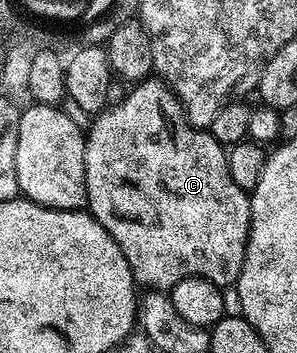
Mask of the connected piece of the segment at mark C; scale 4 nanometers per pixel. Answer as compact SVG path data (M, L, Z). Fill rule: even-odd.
M147 78L137 81L131 88L134 89L119 104L111 103L105 110L97 113L93 117L94 125L85 133L86 203L90 215L100 222L100 226L104 226L104 230L108 230L108 234L112 234L116 246L124 250L124 258L128 258L128 266L132 270L135 281L143 289L169 290L176 286L176 282L189 276L203 276L219 286L237 285L238 275L244 266L246 243L250 237L250 197L247 189L236 186L236 182L232 182L232 174L228 174L227 149L210 131L191 124L186 111L182 109L182 101L165 79Z

